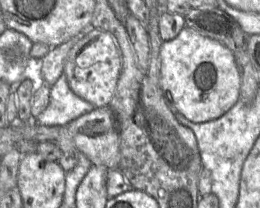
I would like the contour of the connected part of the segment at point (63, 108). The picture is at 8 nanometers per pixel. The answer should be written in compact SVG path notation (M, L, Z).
M65 73L50 87L48 107L33 121L43 126L65 125L91 112L95 107L77 96L69 86Z

